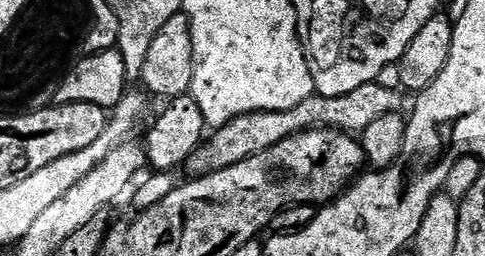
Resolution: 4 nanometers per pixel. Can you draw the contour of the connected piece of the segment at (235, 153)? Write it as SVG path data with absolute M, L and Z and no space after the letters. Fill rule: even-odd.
M374 82L346 96L327 98L314 94L286 112L252 112L246 116L234 116L230 124L216 129L212 133L213 137L209 136L194 149L183 165L184 171L189 171L188 175L193 178L210 176L213 172L250 160L255 154L279 144L283 139L309 129L334 129L342 133L360 134L364 128L371 126L371 122L375 122L375 118L383 118L388 112L402 111L402 93L397 92L384 88L381 82Z

